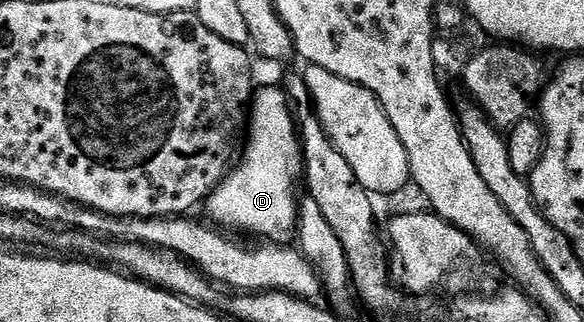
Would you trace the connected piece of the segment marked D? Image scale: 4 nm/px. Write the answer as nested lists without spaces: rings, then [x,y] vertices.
[[[259,86],[248,108],[244,150],[222,184],[205,200],[204,208],[215,219],[213,222],[227,232],[243,231],[246,235],[259,235],[262,241],[289,244],[296,235],[300,202],[299,196],[294,196],[294,186],[299,186],[302,174],[302,144],[292,104],[281,86]]]

